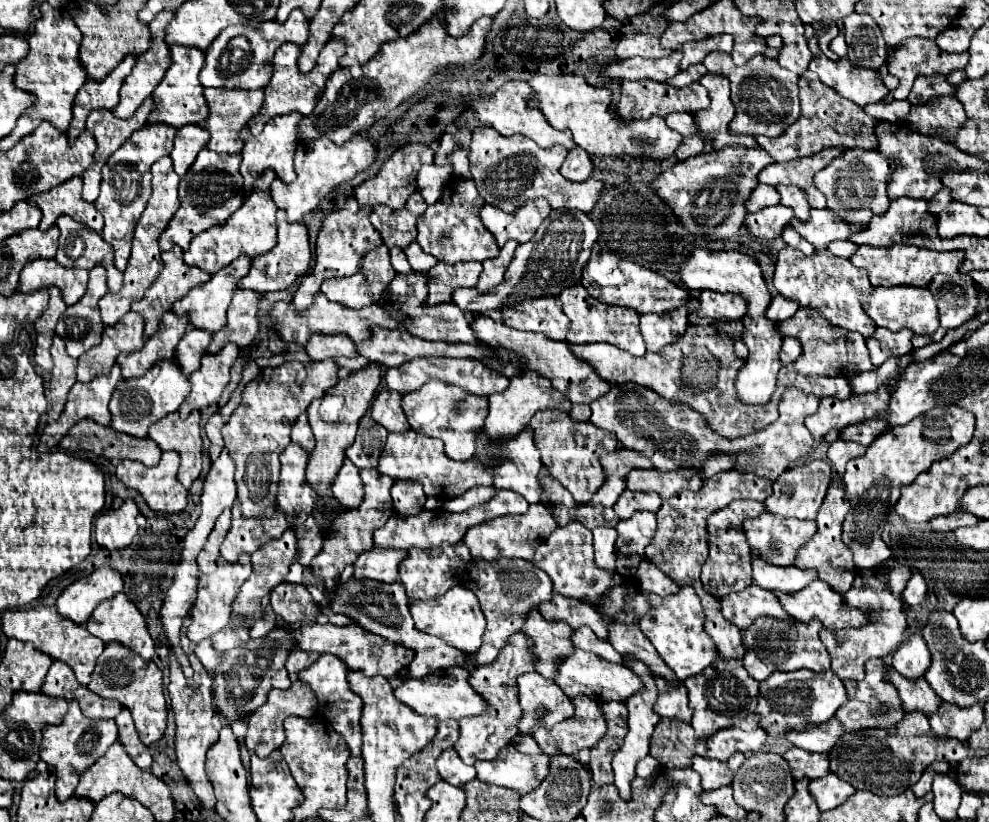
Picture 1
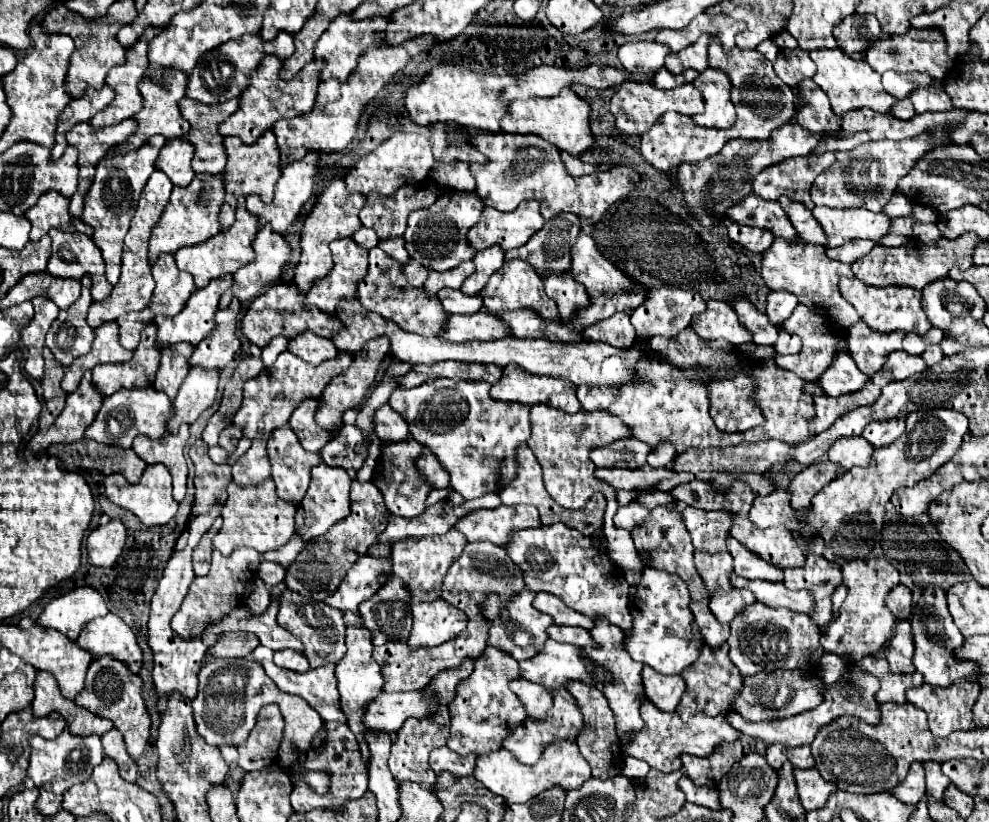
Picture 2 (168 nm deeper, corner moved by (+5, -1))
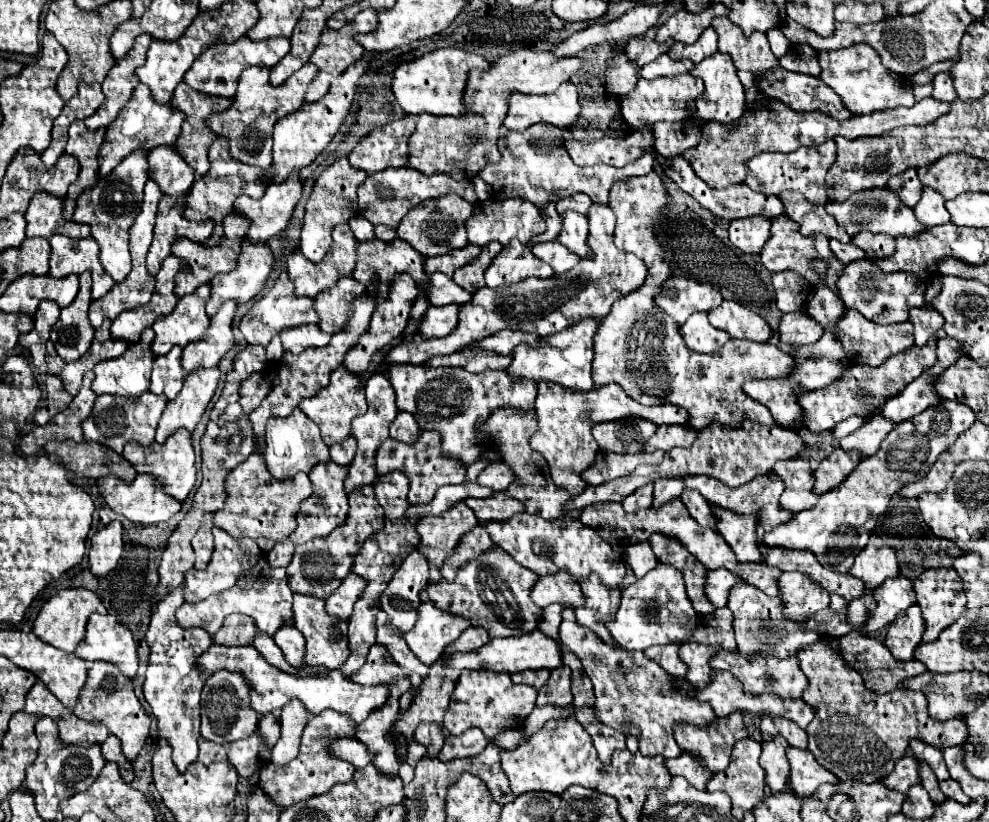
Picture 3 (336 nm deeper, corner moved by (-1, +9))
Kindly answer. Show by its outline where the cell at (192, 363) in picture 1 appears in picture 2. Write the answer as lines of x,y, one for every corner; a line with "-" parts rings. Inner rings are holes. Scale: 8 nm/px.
176,353
170,355
170,357
164,355
162,363
160,363
160,369
156,373
154,387
162,389
164,393
168,393
174,399
180,385
182,385
182,381
186,379
188,371
190,371
190,363
188,363
186,355
176,355

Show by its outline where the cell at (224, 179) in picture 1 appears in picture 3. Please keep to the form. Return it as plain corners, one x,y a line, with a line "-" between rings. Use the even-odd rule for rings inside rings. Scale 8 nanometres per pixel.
164,195
158,203
154,241
146,257
146,269
152,277
156,277
162,261
168,257
170,247
178,237
186,237
190,241
202,243
212,233
214,223
192,223
182,217
182,207
184,207
182,199
172,199
168,195

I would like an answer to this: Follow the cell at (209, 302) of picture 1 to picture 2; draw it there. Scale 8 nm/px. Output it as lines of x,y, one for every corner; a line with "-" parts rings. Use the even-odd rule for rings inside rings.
216,285
196,289
186,307
176,317
154,317
158,327
158,343
172,345
188,341
198,345
214,329
214,317
218,311
220,289

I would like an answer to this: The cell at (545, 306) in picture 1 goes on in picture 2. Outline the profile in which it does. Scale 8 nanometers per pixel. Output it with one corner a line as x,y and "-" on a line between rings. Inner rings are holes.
516,259
508,265
504,265
504,269
500,269
498,273
494,273
494,277
490,277
490,281
486,283
486,287
480,291
482,299
484,299
484,311
494,313
494,315
502,315
506,311
524,311
530,309
534,313
538,313
544,321
556,321
558,319
558,309
556,303
550,301
550,297
546,297
544,289
542,289
542,279
534,273
534,269
530,265
526,265
524,261

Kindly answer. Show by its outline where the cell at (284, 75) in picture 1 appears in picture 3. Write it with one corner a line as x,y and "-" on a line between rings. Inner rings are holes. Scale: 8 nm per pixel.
306,63
300,71
296,71
292,77
288,77
288,81
284,85
272,87
268,83
268,75
270,75
268,69
248,67
240,75
238,93
234,95
232,105
222,113
212,113
206,121
206,125
218,137
228,139
228,151
230,151
232,159
242,161
246,165
268,169
272,163
272,129
274,129
274,123
280,117
296,111
296,107
300,107
304,103
302,101
304,93
306,93
306,89
308,89
308,85
316,73
318,71
312,67
312,63

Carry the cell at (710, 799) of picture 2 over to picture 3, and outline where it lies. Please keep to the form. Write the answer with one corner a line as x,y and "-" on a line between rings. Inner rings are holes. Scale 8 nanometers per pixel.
686,751
676,759
664,759
664,765
670,771
670,775
682,775
692,787
700,791
706,791
706,783
712,777
712,773
708,771
708,767
704,767
700,757
694,757

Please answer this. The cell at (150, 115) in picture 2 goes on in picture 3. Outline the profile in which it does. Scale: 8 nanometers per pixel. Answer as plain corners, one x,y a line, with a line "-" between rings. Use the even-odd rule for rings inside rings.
138,85
132,99
124,105
124,109
120,111
120,115
116,117
114,123
108,125
106,129
106,139
104,145
100,147
98,153
98,177
104,179
128,153
136,151
136,149
144,149
144,151
152,151
154,147
160,145
174,145
174,141
180,135
180,127
184,123
184,115
180,115
180,111
172,111
172,105
160,105
150,97
150,91
146,85

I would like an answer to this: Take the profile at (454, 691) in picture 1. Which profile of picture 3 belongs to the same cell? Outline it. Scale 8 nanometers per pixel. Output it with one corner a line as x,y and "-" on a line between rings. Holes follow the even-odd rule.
212,643
210,649
198,657
196,661
200,671
220,671
220,669
228,669
232,673
242,673
244,679
250,685
250,707
260,713
272,713
282,709
286,703
290,703
292,699
298,699
304,703
304,707
308,709
308,713
312,715
320,715
324,709
334,709
338,713
348,715
350,719
354,719
356,723
362,723
372,709
382,707
388,699
388,685
380,685
380,687
356,687
356,683
352,683
350,679
346,679
340,669
328,669
326,675
290,675
290,673
282,673
280,669
272,667
266,663
266,659
262,655
258,655
258,651
252,645
240,645
240,647
224,647
218,643

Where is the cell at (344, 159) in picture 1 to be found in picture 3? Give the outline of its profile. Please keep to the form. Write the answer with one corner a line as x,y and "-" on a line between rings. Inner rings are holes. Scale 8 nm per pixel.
290,173
290,177
282,183
270,183
262,199
248,199
246,195
234,201
234,213
246,217
250,221
250,229
246,239
250,243
264,243
272,235
278,235
288,225
294,207
300,199
302,183
298,173

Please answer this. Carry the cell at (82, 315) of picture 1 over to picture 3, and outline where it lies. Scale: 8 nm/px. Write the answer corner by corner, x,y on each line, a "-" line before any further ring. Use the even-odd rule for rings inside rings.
90,271
80,275
80,291
76,299
62,309
60,319
52,327
50,339
58,351
58,355
68,363
80,359
92,339
94,339
94,329
88,323
88,305
90,305
90,285
92,277

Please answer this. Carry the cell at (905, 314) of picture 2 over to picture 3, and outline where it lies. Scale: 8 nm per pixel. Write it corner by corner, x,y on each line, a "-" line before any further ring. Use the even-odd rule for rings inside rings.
858,259
844,267
838,281
838,297
842,299
846,309
854,309
862,313
868,321
888,325
888,323
904,323
908,321
908,311
912,307
924,305
924,281
916,275
908,275
906,271
896,271
892,275
884,275
870,259

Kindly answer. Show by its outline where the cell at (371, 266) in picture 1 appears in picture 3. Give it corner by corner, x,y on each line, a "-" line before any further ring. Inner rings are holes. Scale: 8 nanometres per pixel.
336,225
332,231
332,245
330,251
324,255
322,261
312,263
308,261
300,251
294,251
288,261
286,261
286,271
290,275
290,281
294,283
294,293
296,295
306,295
306,297
316,297
320,291
332,287
340,275
352,275
352,267
356,265
356,237
350,231
348,225

